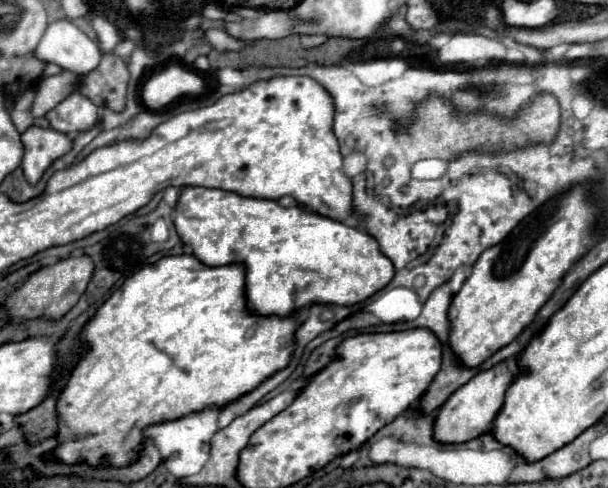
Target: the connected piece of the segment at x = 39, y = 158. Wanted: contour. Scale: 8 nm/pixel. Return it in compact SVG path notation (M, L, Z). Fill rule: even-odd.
M29 127L21 135L21 143L25 147L21 169L31 185L35 185L45 169L59 157L71 151L71 137L65 133L59 133L55 129L43 129L43 127Z

